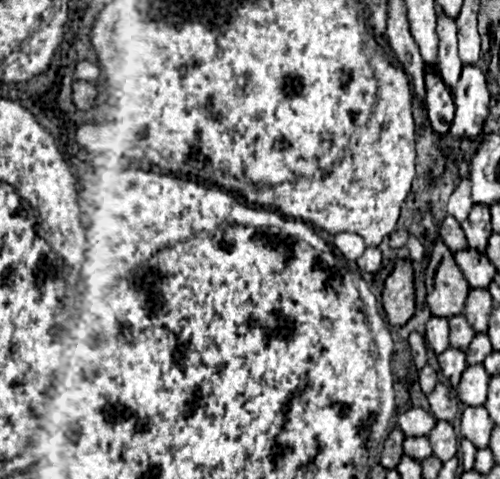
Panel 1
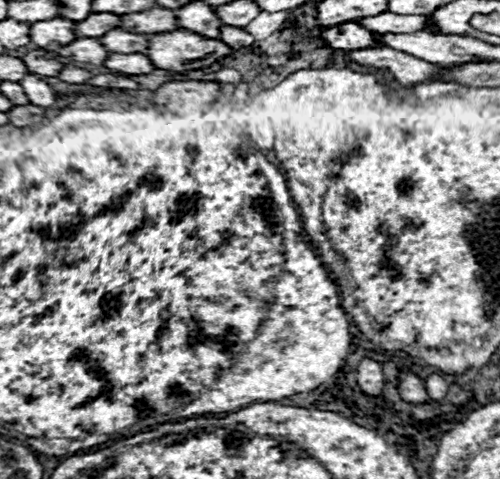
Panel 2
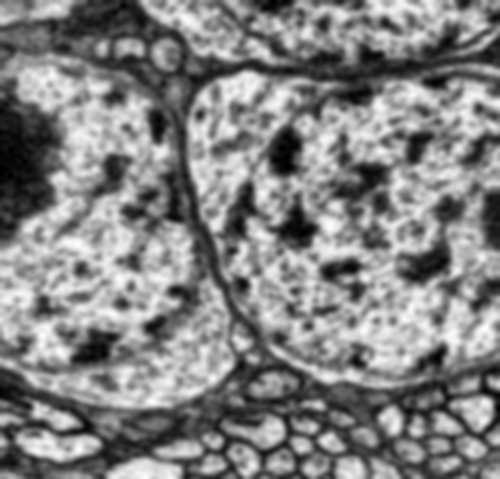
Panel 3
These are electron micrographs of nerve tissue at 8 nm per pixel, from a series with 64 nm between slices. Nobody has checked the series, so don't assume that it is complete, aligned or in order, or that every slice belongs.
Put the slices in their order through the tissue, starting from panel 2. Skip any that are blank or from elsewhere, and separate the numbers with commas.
2, 1, 3

